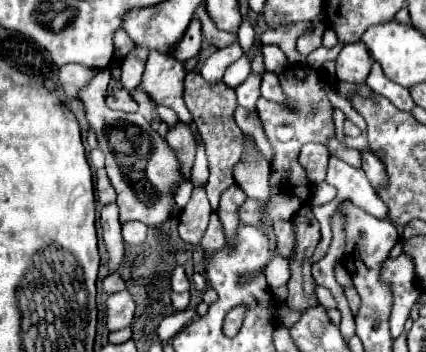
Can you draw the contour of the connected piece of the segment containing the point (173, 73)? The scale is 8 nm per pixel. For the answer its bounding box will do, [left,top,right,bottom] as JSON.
[142,52,192,124]

